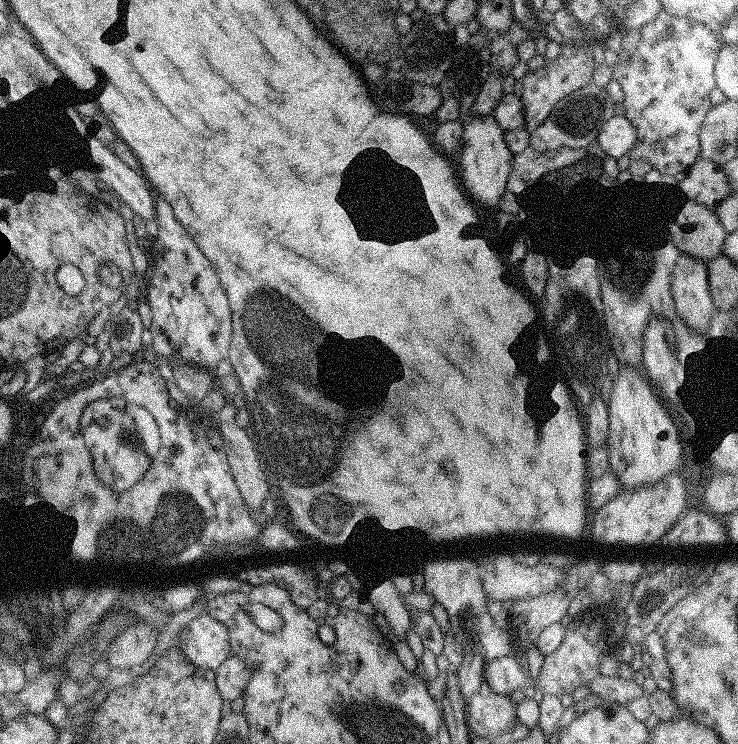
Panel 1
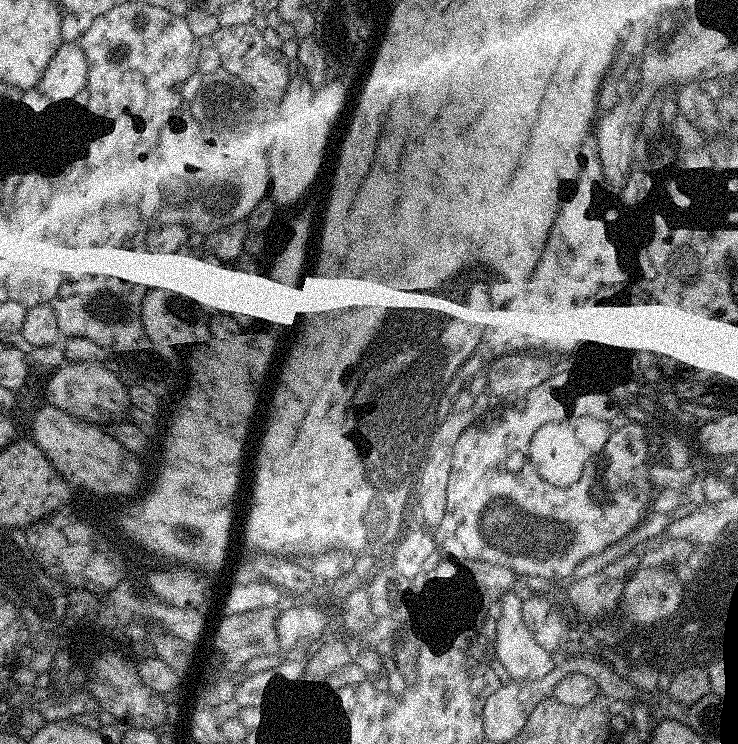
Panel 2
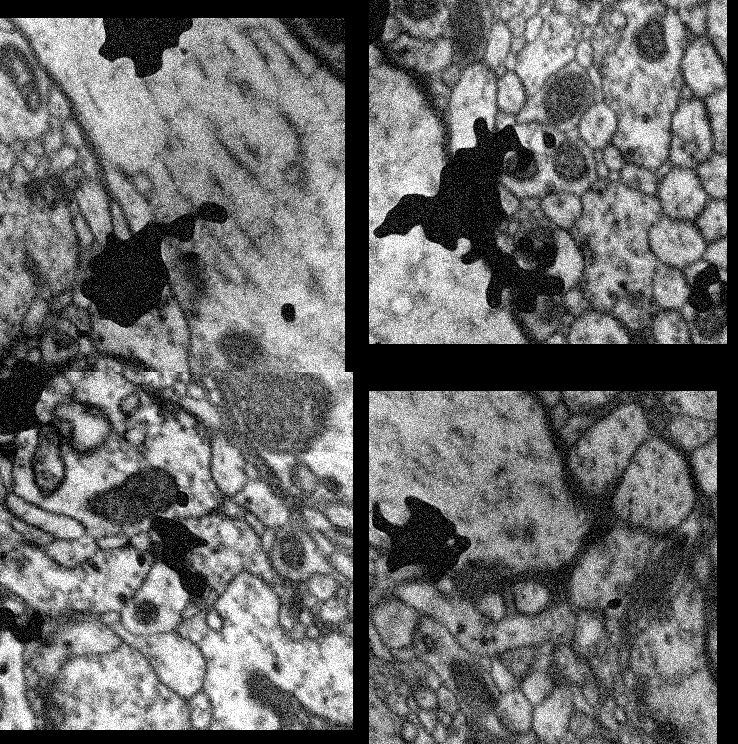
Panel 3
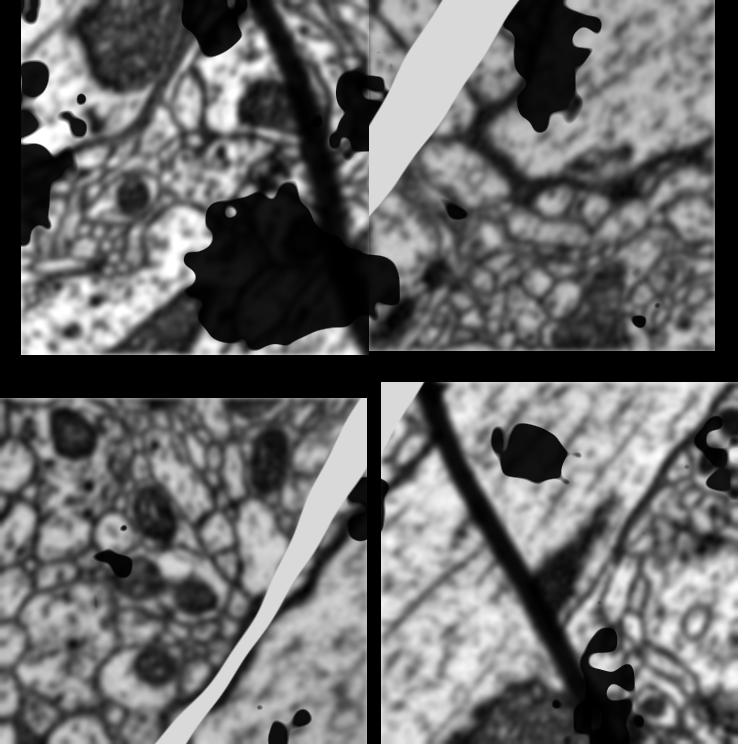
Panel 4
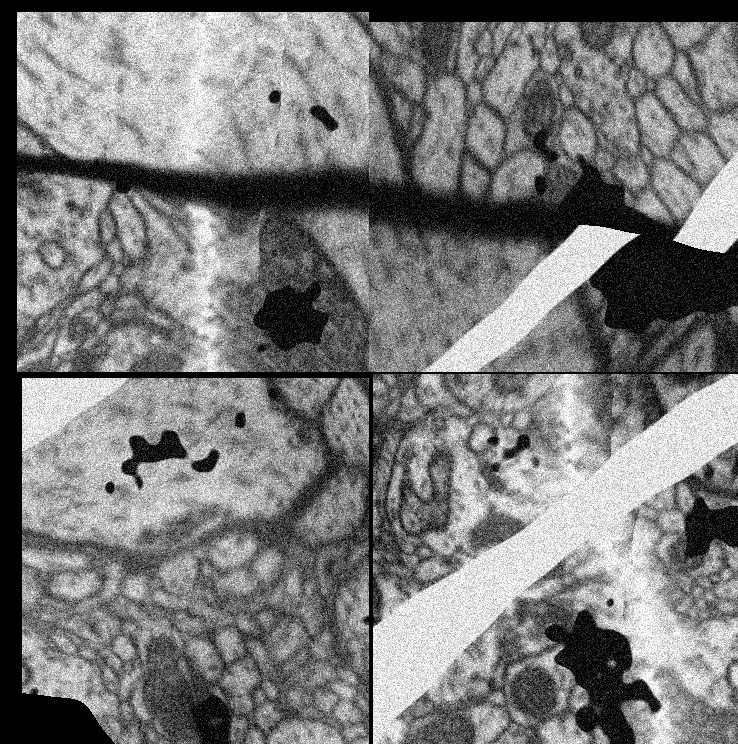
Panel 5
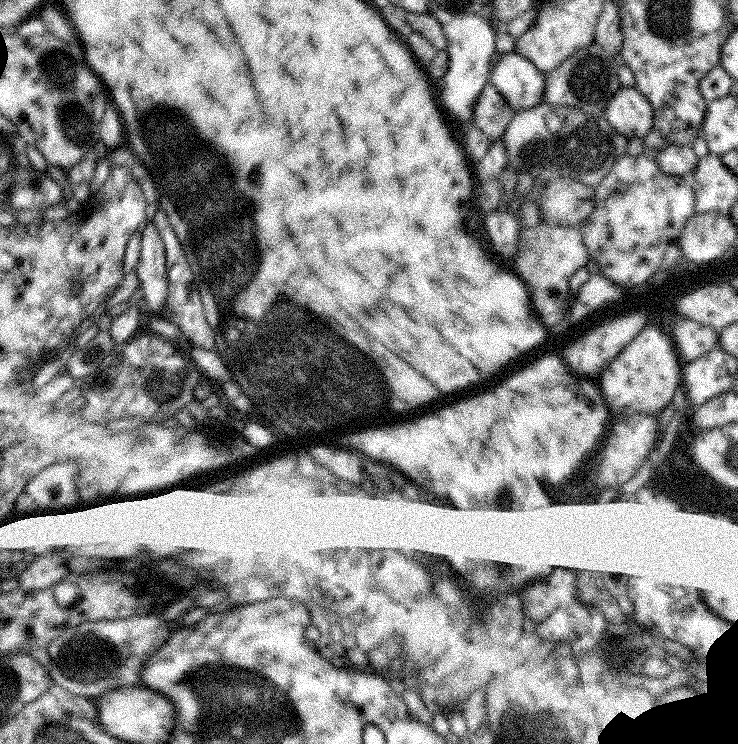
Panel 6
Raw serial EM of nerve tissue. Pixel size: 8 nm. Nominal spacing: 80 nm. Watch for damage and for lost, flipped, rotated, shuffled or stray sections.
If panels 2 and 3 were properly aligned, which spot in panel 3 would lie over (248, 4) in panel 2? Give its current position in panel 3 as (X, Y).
(553, 0)

